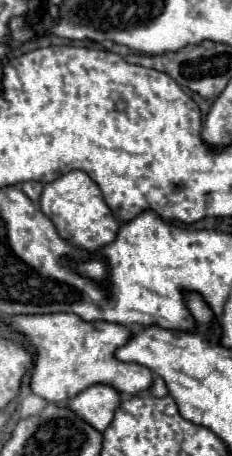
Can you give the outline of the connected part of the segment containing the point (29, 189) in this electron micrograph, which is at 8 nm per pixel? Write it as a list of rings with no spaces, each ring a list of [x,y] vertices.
[[[24,182],[24,184],[22,184],[22,192],[24,192],[34,204],[38,204],[38,198],[40,198],[40,192],[42,192],[42,184],[40,184],[40,182]]]

